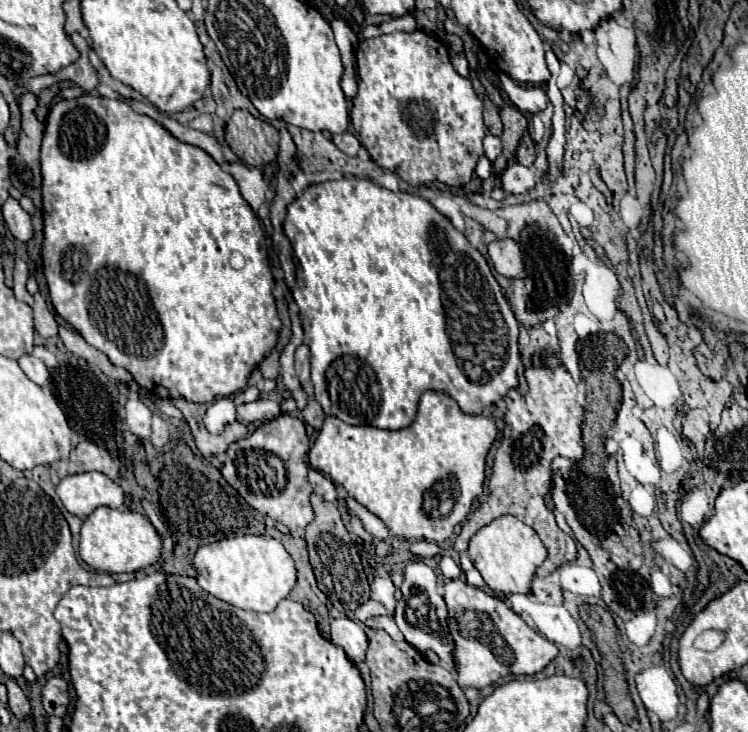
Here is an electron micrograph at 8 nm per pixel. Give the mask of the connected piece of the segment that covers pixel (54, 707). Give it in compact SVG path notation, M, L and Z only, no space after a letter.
M50 676L42 688L42 706L48 714L64 716L68 706L68 684L60 676Z

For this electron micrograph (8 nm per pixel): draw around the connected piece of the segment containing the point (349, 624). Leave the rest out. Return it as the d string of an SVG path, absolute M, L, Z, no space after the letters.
M346 616L332 620L332 644L342 648L354 664L358 664L366 658L368 638L366 638L362 626Z

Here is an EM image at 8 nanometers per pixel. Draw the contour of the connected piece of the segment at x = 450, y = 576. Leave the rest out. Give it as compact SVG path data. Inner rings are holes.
M442 556L442 560L440 560L438 566L440 566L440 570L442 570L442 574L444 574L446 580L454 580L460 574L460 566L450 556Z

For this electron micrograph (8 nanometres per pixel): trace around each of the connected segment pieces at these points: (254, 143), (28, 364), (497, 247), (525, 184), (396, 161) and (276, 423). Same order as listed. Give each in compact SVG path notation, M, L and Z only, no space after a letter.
M236 110L226 122L226 142L244 164L264 166L275 161L279 140L279 133L272 125L246 110Z
M22 354L20 360L18 360L18 364L20 364L20 368L24 370L24 374L32 382L36 382L38 386L46 386L48 384L48 368L44 366L42 360L38 360L38 358L30 356L30 354Z
M506 238L506 240L490 242L488 254L490 254L490 260L498 274L502 274L510 280L526 278L526 264L524 264L520 246L514 240Z
M514 162L508 164L506 170L500 174L500 182L506 194L524 194L540 182L540 176L534 170Z
M422 30L382 34L360 42L356 62L360 82L358 94L352 98L350 120L370 158L412 186L424 186L436 180L448 186L470 182L476 162L482 156L482 138L488 134L488 128L482 120L482 100L476 96L470 80L452 68L444 44Z
M282 414L266 422L264 432L256 430L250 436L232 442L226 450L226 462L220 472L254 510L278 520L292 534L300 534L314 520L314 512L308 502L312 494L312 486L308 484L308 450L310 442L304 422Z

